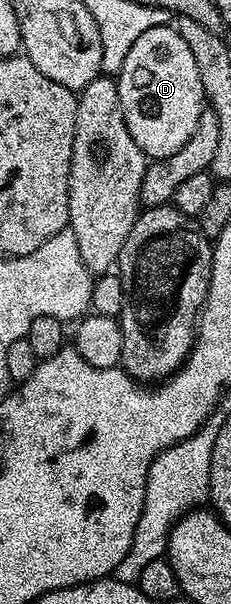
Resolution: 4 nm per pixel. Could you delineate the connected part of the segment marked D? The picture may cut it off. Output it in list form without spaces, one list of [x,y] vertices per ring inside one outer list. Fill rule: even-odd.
[[[171,24],[150,27],[150,31],[138,35],[134,47],[130,47],[126,55],[126,63],[122,63],[118,70],[115,82],[126,127],[145,157],[163,159],[174,155],[190,139],[190,135],[194,135],[194,127],[198,127],[198,119],[206,108],[202,78],[198,76],[198,66],[194,64],[190,47],[186,47],[186,39],[182,39],[182,35]]]

